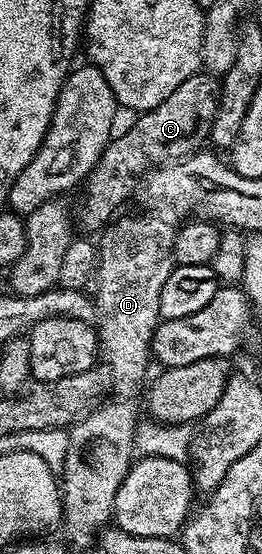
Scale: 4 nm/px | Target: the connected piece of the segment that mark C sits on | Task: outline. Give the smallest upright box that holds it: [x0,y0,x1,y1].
[73,73,221,233]

